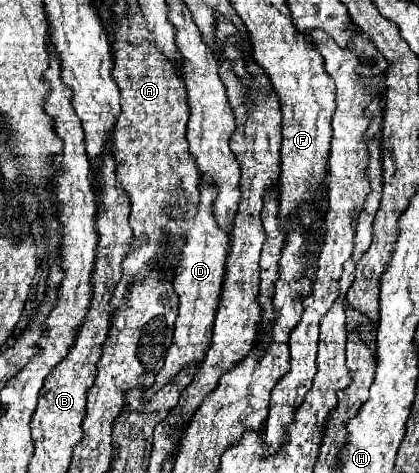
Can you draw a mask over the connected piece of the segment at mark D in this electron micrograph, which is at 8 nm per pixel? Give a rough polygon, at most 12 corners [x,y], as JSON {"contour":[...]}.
{"contour":[[200,205],[176,269],[180,297],[166,363],[148,397],[202,361],[224,281],[230,237]]}

